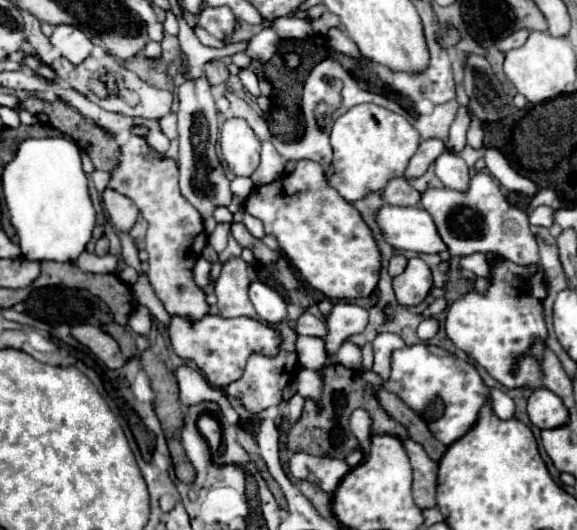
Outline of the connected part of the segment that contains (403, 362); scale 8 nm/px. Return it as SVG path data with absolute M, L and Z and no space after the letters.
M414 344L396 350L392 354L392 374L390 380L386 382L386 388L394 390L394 394L398 394L398 398L402 398L402 402L406 402L406 406L410 406L418 414L422 414L428 406L440 400L442 414L430 420L428 426L430 432L446 446L462 438L462 434L466 434L476 424L478 414L486 404L486 396L490 396L490 406L500 420L510 420L514 416L514 402L506 392L484 386L480 374L470 362L456 358L454 354L442 350L440 346Z

